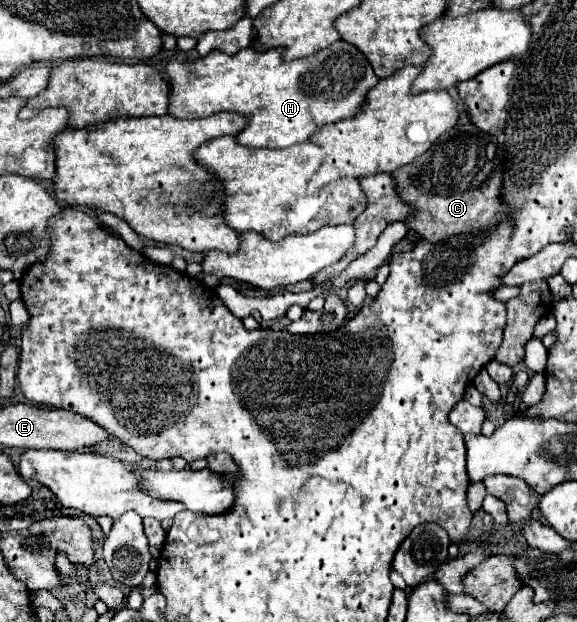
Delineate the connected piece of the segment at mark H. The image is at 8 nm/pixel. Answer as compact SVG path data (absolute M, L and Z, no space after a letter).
M337 40L329 48L319 50L313 56L285 60L283 48L269 50L253 50L243 48L235 56L223 52L211 52L211 56L199 58L191 64L171 62L167 66L167 76L171 80L171 98L169 98L169 114L179 118L205 118L217 112L239 112L249 118L249 124L239 132L237 140L245 146L255 148L287 148L293 144L307 142L317 128L339 122L345 118L353 118L363 110L367 92L379 82L375 72L365 58L365 54L345 40Z

